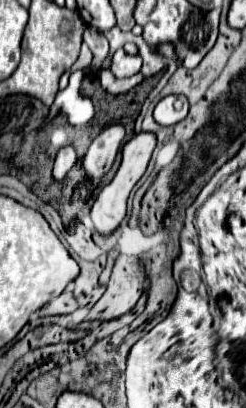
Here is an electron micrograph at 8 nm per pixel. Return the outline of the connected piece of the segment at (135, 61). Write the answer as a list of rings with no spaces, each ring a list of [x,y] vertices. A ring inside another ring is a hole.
[[[120,48],[110,61],[108,71],[112,71],[116,77],[132,77],[134,73],[138,73],[142,67],[142,59],[140,55],[126,55],[124,49]]]

